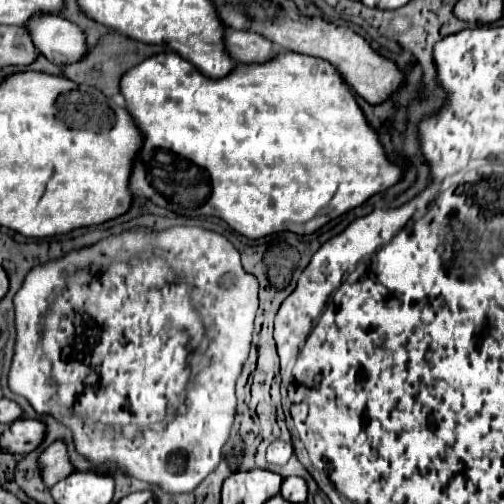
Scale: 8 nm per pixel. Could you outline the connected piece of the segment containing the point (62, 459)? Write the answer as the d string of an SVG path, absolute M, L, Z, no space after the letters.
M56 441L50 447L46 447L38 457L38 465L42 471L42 481L48 489L74 471L66 455L66 445L62 441Z

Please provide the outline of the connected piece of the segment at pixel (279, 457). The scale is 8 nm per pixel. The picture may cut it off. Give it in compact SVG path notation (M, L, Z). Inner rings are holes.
M274 441L266 453L266 461L270 465L286 465L290 457L292 457L292 443L286 441Z

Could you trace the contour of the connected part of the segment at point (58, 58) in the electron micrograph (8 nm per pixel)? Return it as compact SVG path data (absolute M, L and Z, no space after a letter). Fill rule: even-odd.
M52 13L32 15L24 25L38 53L54 65L66 65L86 51L84 33L68 19Z

